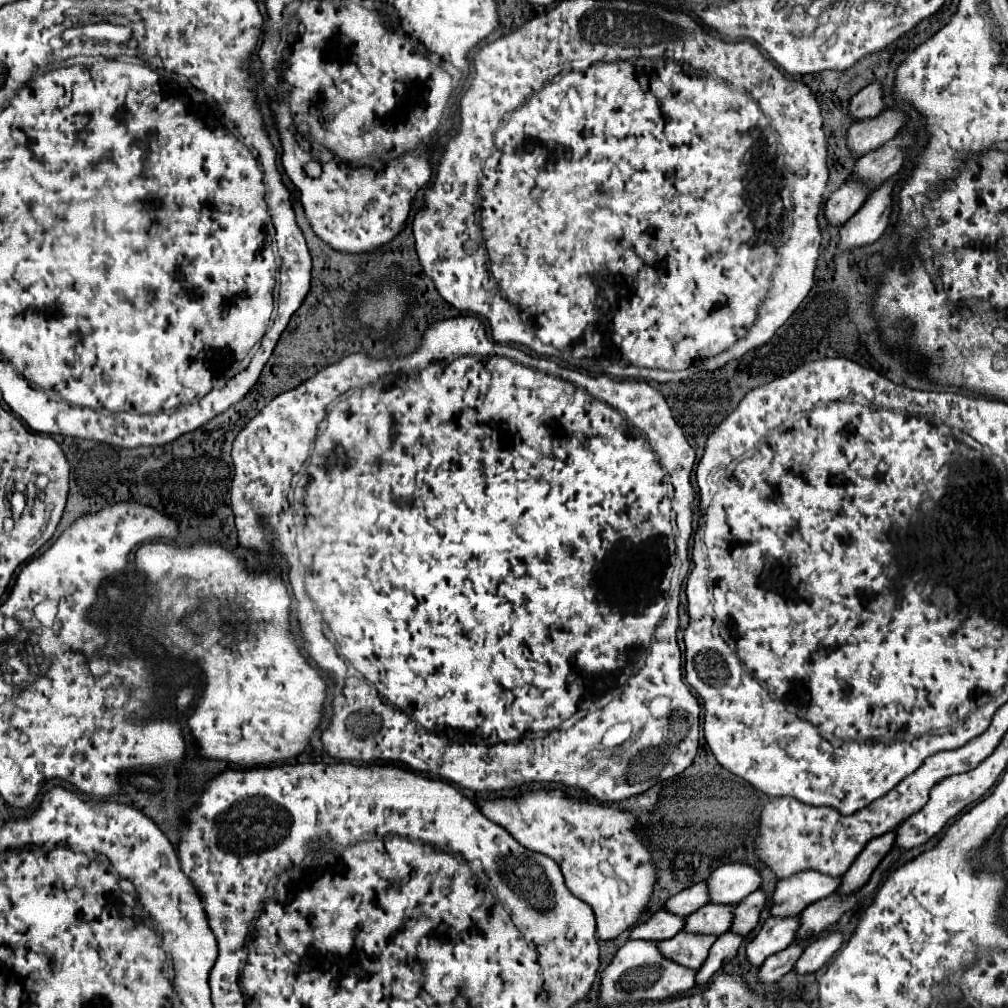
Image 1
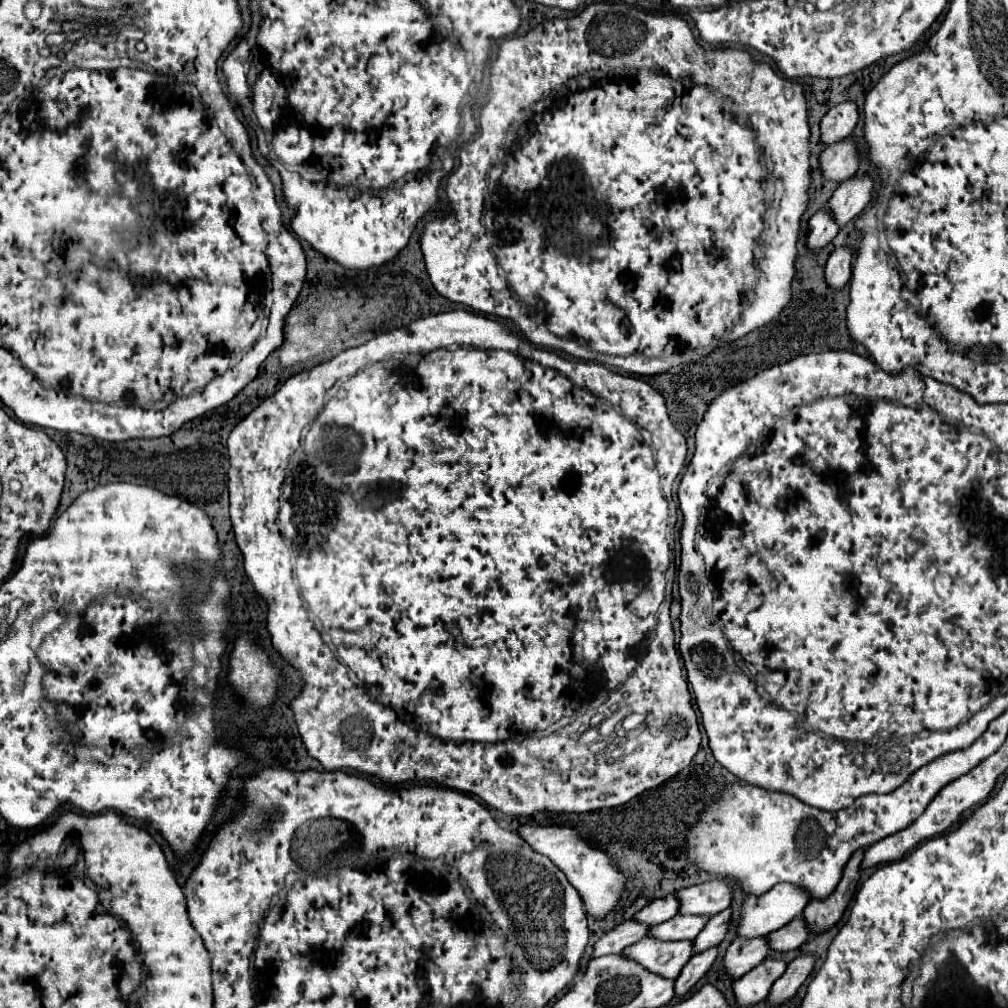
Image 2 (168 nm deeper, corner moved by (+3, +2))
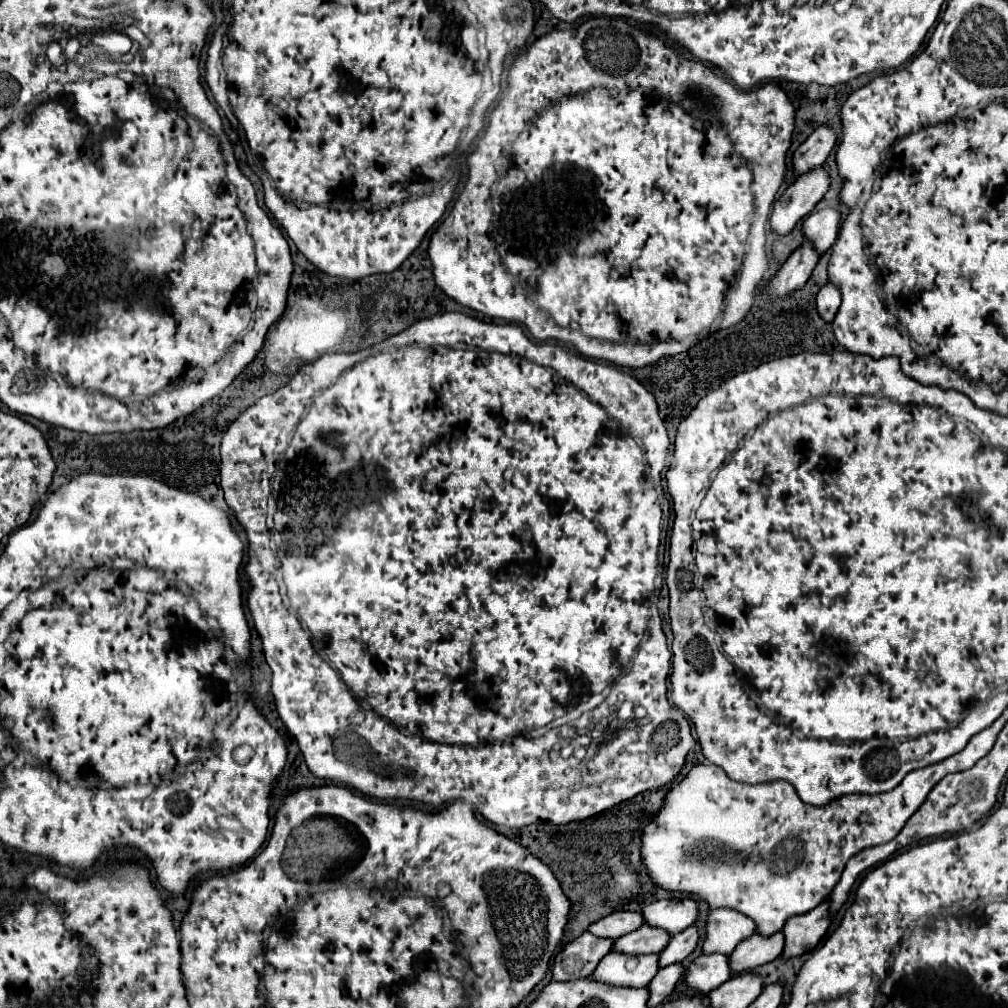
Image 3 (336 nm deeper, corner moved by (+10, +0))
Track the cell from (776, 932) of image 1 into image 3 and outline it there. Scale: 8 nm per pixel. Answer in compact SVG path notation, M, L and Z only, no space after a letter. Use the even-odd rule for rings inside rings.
M710 954L710 956L698 956L684 972L684 982L700 990L702 994L708 994L710 990L718 988L730 978L730 964L728 956L722 954Z

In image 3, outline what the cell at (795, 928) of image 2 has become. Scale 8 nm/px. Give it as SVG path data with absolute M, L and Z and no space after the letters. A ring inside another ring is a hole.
M776 932L768 938L752 934L744 942L740 942L734 948L734 952L728 956L732 974L742 974L742 972L754 970L762 964L768 964L768 962L776 960L782 954L782 946L784 946L782 932Z

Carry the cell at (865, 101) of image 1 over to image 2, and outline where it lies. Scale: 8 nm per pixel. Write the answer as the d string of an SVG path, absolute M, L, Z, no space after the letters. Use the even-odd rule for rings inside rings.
M843 102L833 106L821 120L821 140L829 146L833 142L843 140L845 136L849 136L853 132L853 128L857 126L857 104L855 102Z

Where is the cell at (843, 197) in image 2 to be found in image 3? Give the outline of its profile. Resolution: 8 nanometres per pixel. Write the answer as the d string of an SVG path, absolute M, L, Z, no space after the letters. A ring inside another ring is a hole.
M824 208L820 212L812 212L806 216L802 224L802 236L808 240L816 252L824 254L830 250L838 236L838 224L840 224L840 212L832 208Z

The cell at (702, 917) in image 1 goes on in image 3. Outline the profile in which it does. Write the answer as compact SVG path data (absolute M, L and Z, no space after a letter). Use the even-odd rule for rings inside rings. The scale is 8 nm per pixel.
M640 926L638 930L620 936L612 944L612 952L624 952L624 954L658 954L662 946L670 940L670 934L664 930L654 930L652 926Z

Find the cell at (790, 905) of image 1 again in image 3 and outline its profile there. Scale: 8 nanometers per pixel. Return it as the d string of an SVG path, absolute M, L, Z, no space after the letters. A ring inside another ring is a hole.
M712 910L706 920L706 934L702 938L704 954L730 954L738 942L754 934L754 922L736 910Z

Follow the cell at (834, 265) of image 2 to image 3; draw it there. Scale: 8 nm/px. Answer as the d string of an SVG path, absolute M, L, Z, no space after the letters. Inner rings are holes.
M826 284L818 296L816 296L816 308L818 308L818 314L824 322L832 322L836 312L838 312L838 306L840 306L840 294L838 294L838 288L832 286L832 284Z

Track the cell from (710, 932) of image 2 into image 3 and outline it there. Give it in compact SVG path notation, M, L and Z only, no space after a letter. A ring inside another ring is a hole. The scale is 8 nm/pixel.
M694 926L674 934L670 938L670 942L666 944L666 948L658 954L658 966L664 968L664 966L670 966L670 964L682 962L688 954L694 952L698 940L700 940L700 934L698 934L698 930Z

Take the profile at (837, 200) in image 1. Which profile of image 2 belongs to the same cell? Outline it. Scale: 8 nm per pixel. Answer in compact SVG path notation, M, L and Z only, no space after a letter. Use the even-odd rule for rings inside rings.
M829 206L821 208L811 220L809 220L809 234L807 234L807 246L809 248L823 248L829 240L833 240L839 232L839 224L829 212Z

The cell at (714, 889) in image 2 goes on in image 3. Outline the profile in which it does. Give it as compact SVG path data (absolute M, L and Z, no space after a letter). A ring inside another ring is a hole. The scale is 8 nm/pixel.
M664 898L648 904L642 910L644 924L652 928L662 928L670 934L678 934L694 924L698 916L698 904L692 898Z

